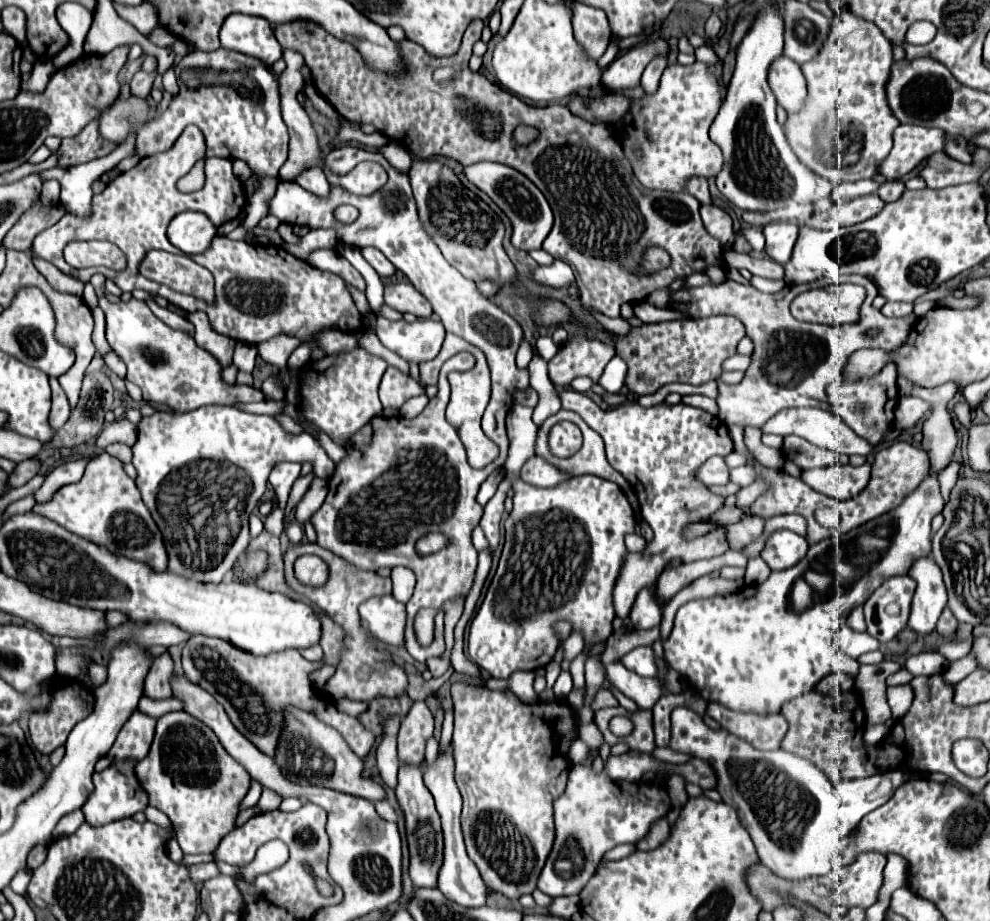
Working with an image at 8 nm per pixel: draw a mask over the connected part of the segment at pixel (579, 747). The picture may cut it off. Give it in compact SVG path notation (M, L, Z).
M576 738L572 744L570 744L570 750L568 750L568 760L570 764L584 764L584 760L588 760L590 756L590 748L588 744L584 744L580 738Z

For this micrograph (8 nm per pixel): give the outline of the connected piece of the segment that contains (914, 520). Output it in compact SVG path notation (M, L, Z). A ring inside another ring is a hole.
M948 382L936 388L928 390L928 400L932 404L932 416L924 422L924 440L922 448L930 454L932 470L930 476L920 484L916 492L906 496L906 502L902 502L896 510L890 510L858 528L852 530L852 542L846 538L826 538L814 546L810 546L808 554L792 568L772 572L770 578L764 584L744 586L736 594L730 596L712 596L712 598L700 598L690 600L682 604L676 612L672 632L670 634L670 666L678 670L686 680L690 680L692 688L706 700L706 702L720 702L726 708L742 710L742 712L780 712L780 706L802 694L810 692L824 676L830 672L858 672L858 662L834 646L834 636L838 628L842 626L842 620L850 614L852 608L864 604L868 596L882 584L884 580L900 574L908 574L914 560L924 558L930 554L930 522L932 518L942 510L944 502L940 496L936 472L944 468L954 458L954 448L958 442L958 434L952 426L952 420L946 412L946 402L958 394L956 384ZM808 570L834 574L836 584L834 592L814 592L814 600L810 606L798 610L792 604L792 588L802 574Z

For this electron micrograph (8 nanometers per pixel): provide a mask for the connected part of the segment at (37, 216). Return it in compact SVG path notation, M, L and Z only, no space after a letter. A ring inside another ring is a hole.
M36 202L36 204L18 220L18 224L14 224L14 228L6 234L4 246L6 246L6 248L14 248L14 250L22 250L22 252L30 252L34 236L40 234L42 230L50 228L52 224L56 224L62 216L64 216L62 208L54 206L54 208L46 210L46 208L40 206L40 202Z

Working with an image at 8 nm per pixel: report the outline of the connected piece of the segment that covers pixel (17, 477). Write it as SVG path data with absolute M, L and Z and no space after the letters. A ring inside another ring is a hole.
M26 460L26 462L20 462L18 468L10 474L10 484L16 486L22 486L26 484L30 478L34 478L38 472L38 462L36 460Z

